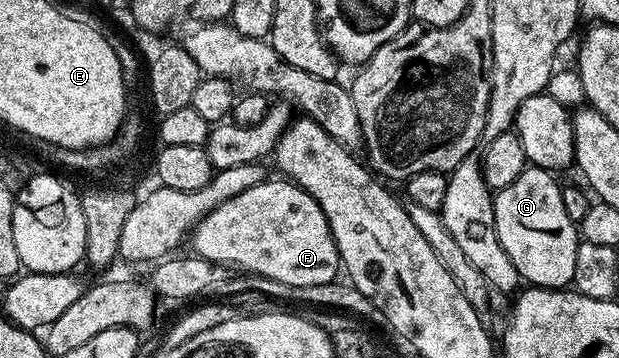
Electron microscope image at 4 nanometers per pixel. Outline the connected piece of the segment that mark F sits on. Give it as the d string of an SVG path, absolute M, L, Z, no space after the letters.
M267 179L220 203L194 228L193 252L223 267L239 265L250 275L276 279L292 287L316 287L340 273L338 248L324 211L289 179Z

